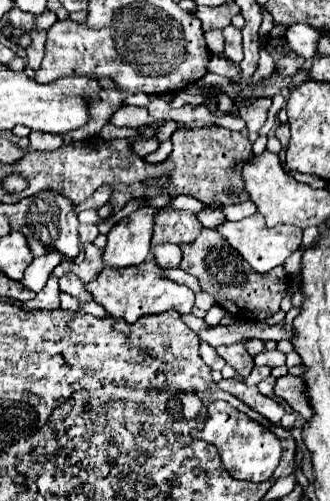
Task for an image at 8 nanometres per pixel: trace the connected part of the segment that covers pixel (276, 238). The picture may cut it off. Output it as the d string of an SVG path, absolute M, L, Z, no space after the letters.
M254 214L250 218L244 218L240 222L226 222L222 226L216 228L224 238L226 242L238 250L242 254L242 258L260 274L266 274L270 272L272 268L276 266L282 266L284 260L302 248L302 228L296 228L296 226L290 226L290 224L278 224L274 228L268 228L266 222L264 222L264 216L260 214Z

